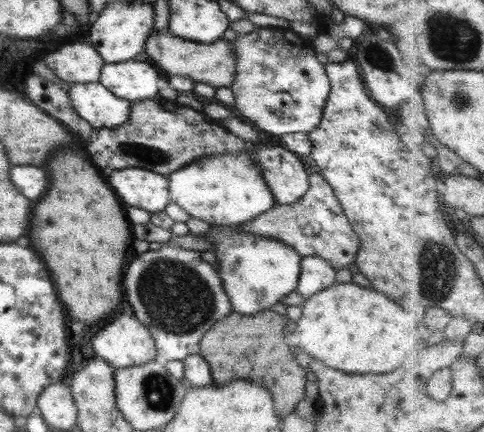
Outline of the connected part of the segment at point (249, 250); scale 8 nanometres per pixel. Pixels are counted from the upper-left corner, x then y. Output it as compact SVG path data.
M210 225L206 235L213 237L209 242L213 244L212 251L217 262L214 272L221 281L232 312L243 316L258 314L283 301L289 292L296 289L301 257L290 246L257 234L237 232L237 225Z

